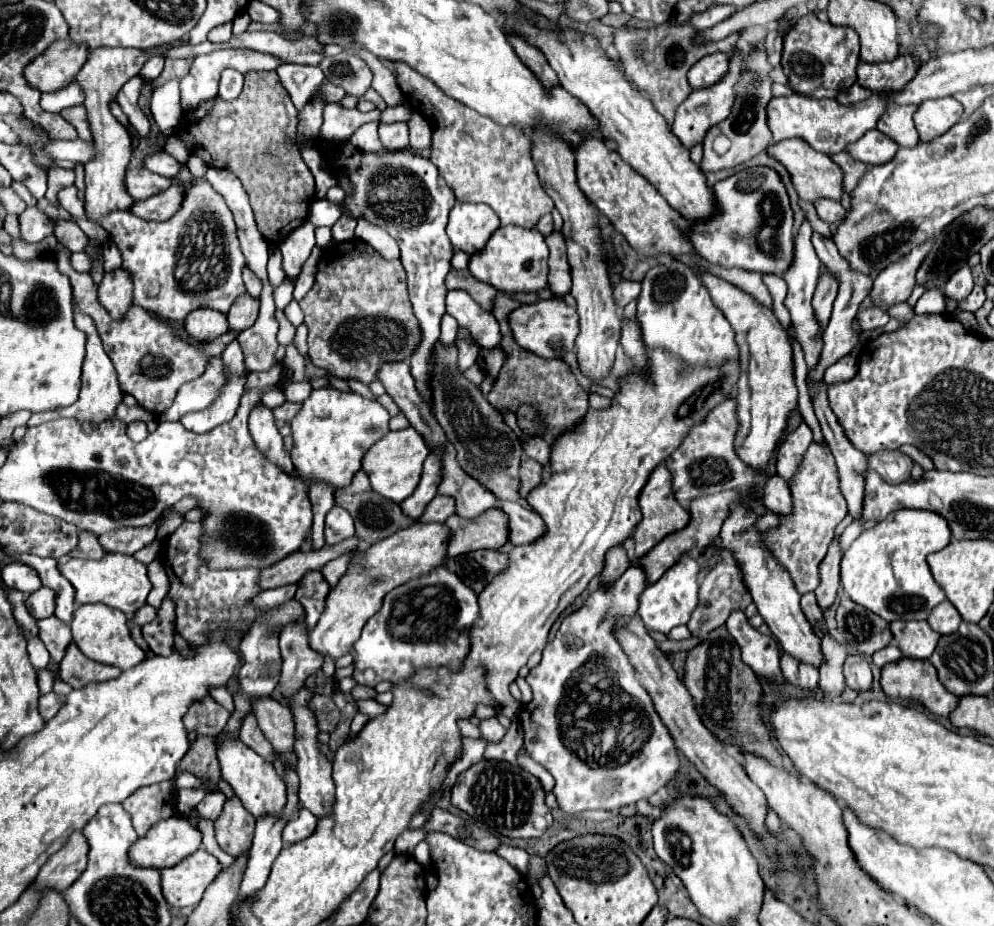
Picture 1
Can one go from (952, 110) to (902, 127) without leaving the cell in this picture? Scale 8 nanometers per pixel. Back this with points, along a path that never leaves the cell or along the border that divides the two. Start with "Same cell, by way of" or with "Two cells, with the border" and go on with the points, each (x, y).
Two cells, with the border (918, 105), (917, 111), (915, 112), (915, 115), (912, 117), (912, 123), (914, 127), (917, 129), (920, 141)

